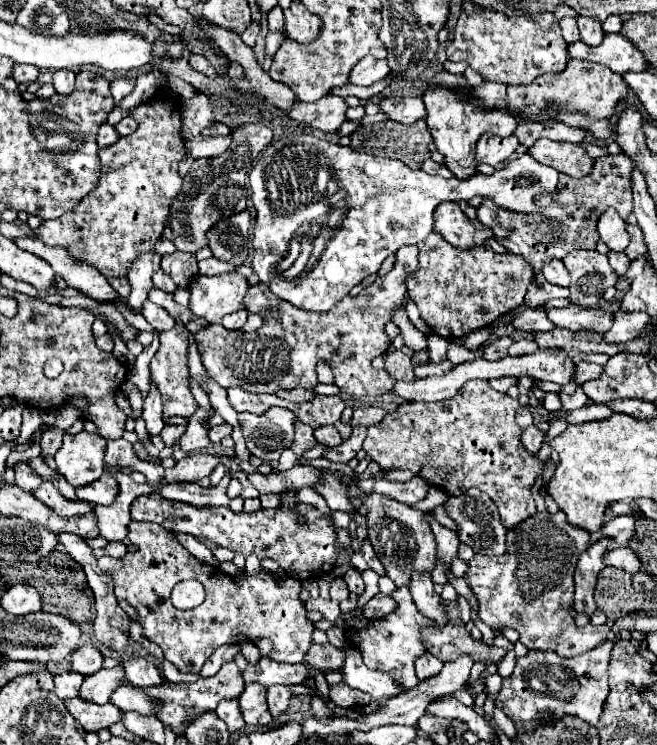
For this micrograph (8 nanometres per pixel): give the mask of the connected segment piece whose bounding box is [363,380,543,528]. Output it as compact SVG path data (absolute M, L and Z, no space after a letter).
M473 380L459 390L457 396L443 402L405 402L395 410L389 410L381 422L367 428L363 450L371 460L383 466L383 470L411 470L431 486L445 490L449 496L459 496L471 486L481 488L497 504L503 526L511 528L535 514L531 486L535 476L543 470L543 462L523 448L521 428L515 424L517 408L517 400L493 390L487 380Z

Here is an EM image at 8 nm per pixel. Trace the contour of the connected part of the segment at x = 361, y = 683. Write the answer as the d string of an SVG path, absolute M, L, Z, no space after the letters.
M345 644L344 648L349 649L345 666L343 666L343 682L345 684L371 694L375 700L381 698L381 696L399 694L397 684L387 674L373 672L363 664L363 660L359 656L359 650L355 646Z

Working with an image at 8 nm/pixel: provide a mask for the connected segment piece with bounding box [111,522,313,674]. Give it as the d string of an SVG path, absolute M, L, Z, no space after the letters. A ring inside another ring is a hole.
M139 522L139 546L131 548L121 560L121 570L111 572L113 584L115 584L115 596L119 600L127 600L137 612L139 612L139 624L143 626L145 636L159 644L165 658L173 662L179 672L187 674L199 674L207 658L223 644L241 644L241 642L257 642L259 638L269 638L273 642L273 652L271 658L277 662L289 662L297 664L303 662L303 656L307 654L311 646L311 634L313 634L313 624L307 620L307 612L303 608L303 602L299 600L301 584L299 580L285 578L283 582L273 580L269 574L259 574L259 576L227 576L219 568L203 564L197 560L187 548L181 546L181 542L173 536L173 532L165 530L161 524L153 522ZM181 580L199 580L205 586L205 602L203 606L197 606L193 610L175 610L171 606L171 590L177 582Z

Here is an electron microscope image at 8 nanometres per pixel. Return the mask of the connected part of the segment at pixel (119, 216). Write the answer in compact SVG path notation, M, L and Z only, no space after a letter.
M157 92L153 100L143 102L135 106L131 112L131 118L137 122L137 130L129 136L119 138L109 148L99 150L101 160L101 176L97 186L75 204L71 212L65 212L63 216L55 220L43 220L43 224L35 230L41 240L45 240L47 246L59 246L67 250L75 260L87 262L93 268L97 268L103 276L127 276L133 260L141 252L153 252L155 242L163 234L165 220L171 212L171 202L181 194L183 180L179 178L177 166L187 154L183 140L163 140L165 136L181 132L181 106L171 98L169 92Z

